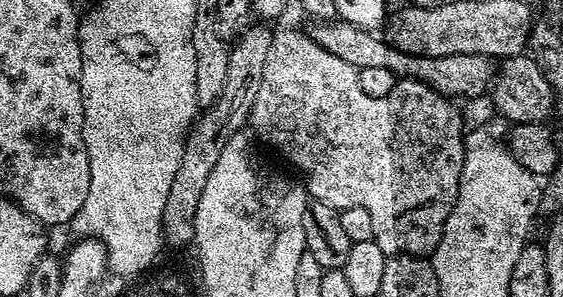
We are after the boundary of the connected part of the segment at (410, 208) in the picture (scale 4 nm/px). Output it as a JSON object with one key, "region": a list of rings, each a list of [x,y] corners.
{"region":[[[277,30],[271,40],[271,48],[267,52],[267,64],[263,64],[263,80],[259,80],[259,92],[255,92],[255,100],[249,108],[248,125],[253,125],[252,133],[262,138],[273,150],[278,150],[295,169],[305,187],[306,195],[314,202],[327,204],[338,212],[347,208],[364,208],[371,216],[371,224],[375,228],[373,241],[383,248],[386,256],[395,254],[432,255],[434,248],[443,236],[443,228],[447,224],[447,216],[451,216],[453,205],[459,192],[461,169],[465,159],[465,134],[461,130],[461,114],[452,106],[448,97],[433,90],[427,83],[418,79],[403,78],[387,92],[387,96],[367,96],[359,84],[358,69],[338,56],[333,56],[320,47],[308,33],[297,30]]]}

